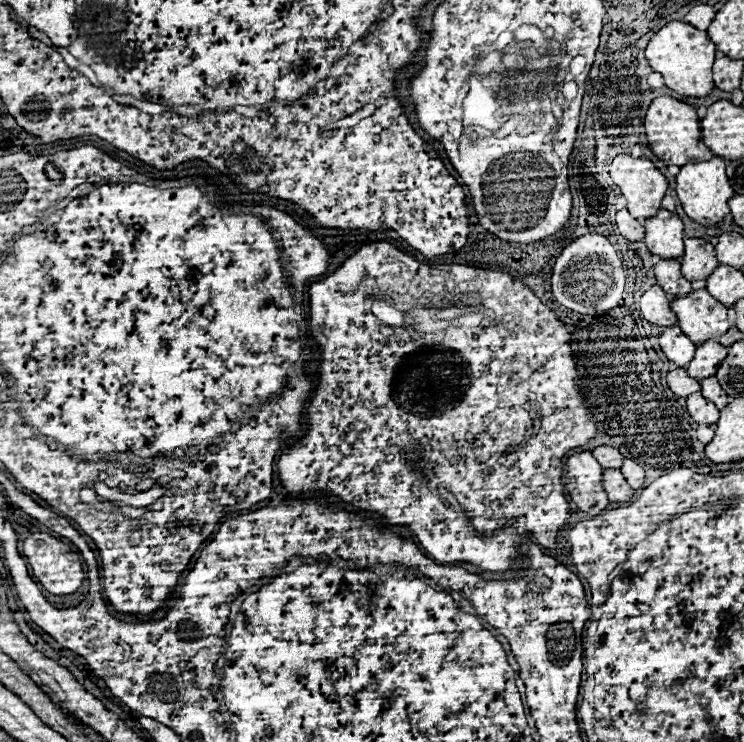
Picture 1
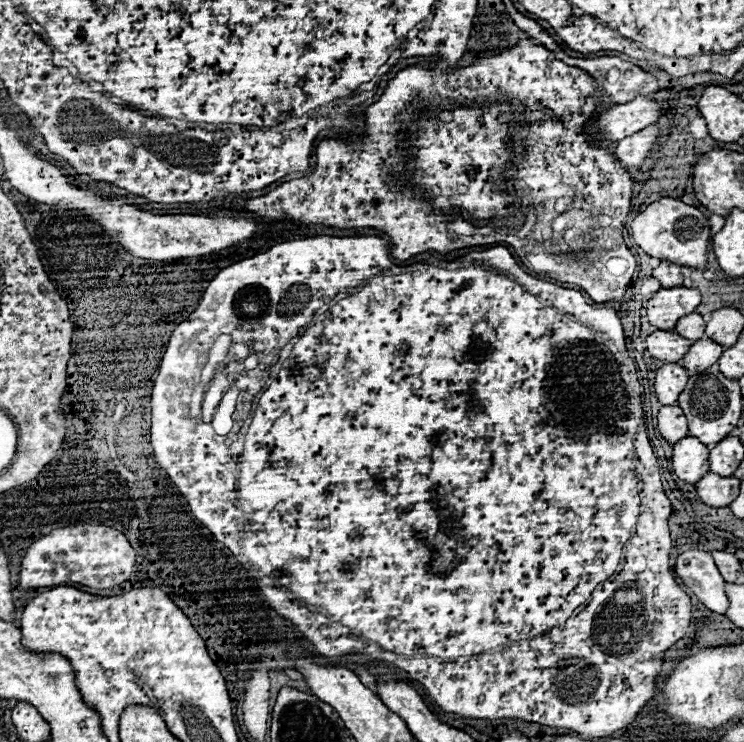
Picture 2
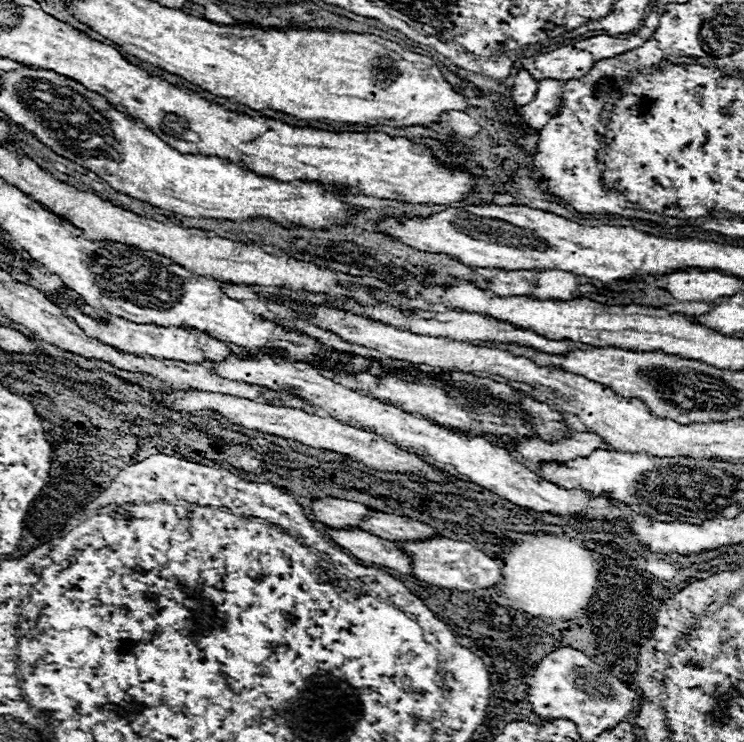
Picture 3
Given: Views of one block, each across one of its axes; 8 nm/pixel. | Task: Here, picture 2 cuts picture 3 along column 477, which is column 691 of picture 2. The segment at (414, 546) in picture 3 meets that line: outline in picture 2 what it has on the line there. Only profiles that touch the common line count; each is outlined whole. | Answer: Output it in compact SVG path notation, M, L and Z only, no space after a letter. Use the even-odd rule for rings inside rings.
M686 550L676 558L674 570L706 608L726 614L728 598L724 592L724 578L720 576L710 552Z

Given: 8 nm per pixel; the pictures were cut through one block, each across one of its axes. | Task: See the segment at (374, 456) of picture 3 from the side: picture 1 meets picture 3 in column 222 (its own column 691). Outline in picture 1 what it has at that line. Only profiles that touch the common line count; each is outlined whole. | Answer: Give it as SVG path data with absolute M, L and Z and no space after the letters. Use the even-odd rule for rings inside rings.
M694 392L686 398L686 410L698 424L714 424L718 422L718 408L702 398L700 392Z

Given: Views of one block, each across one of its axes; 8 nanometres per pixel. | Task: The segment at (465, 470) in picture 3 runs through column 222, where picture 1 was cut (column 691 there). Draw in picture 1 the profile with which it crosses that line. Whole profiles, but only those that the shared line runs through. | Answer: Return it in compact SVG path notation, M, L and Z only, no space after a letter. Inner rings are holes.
M708 340L696 348L696 354L688 366L688 374L698 380L714 376L724 358L726 358L726 348L714 340Z

